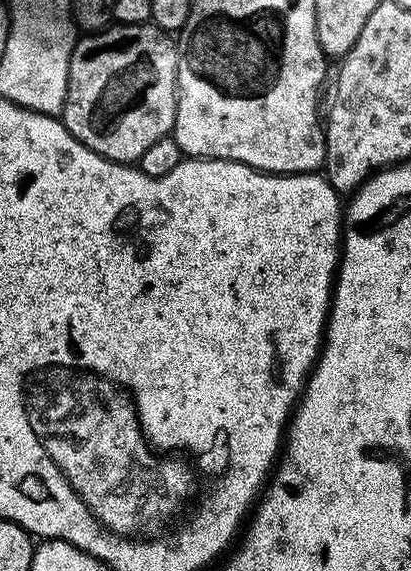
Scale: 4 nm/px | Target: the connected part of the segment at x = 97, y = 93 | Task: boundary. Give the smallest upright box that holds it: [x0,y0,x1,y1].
[61,23,179,163]

